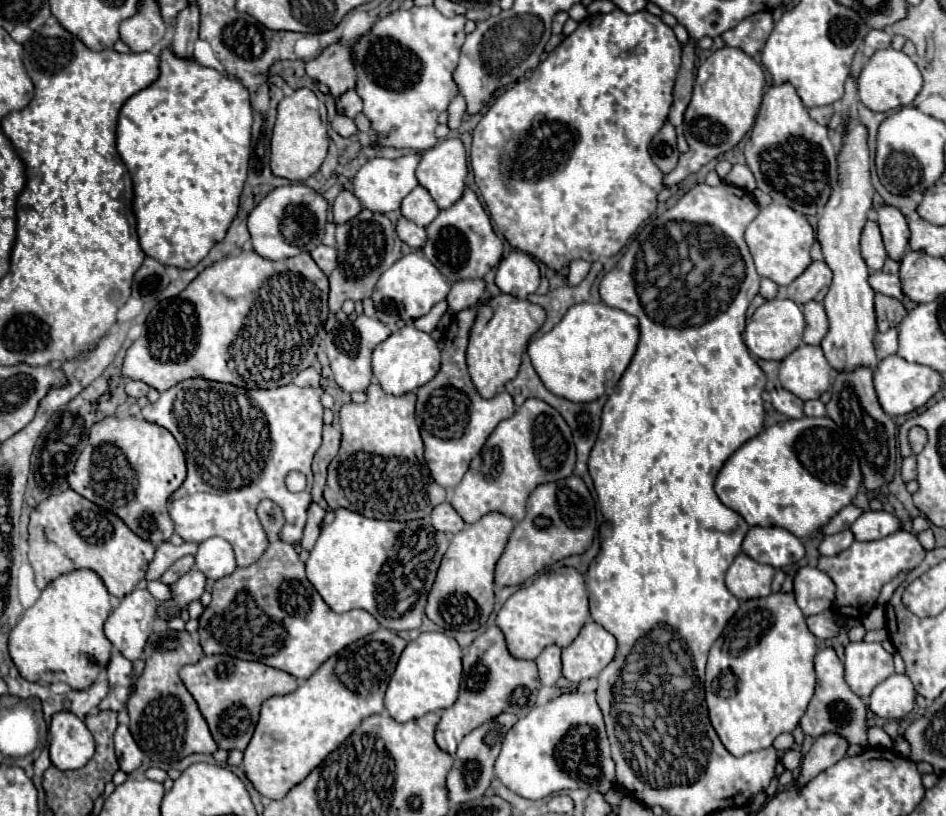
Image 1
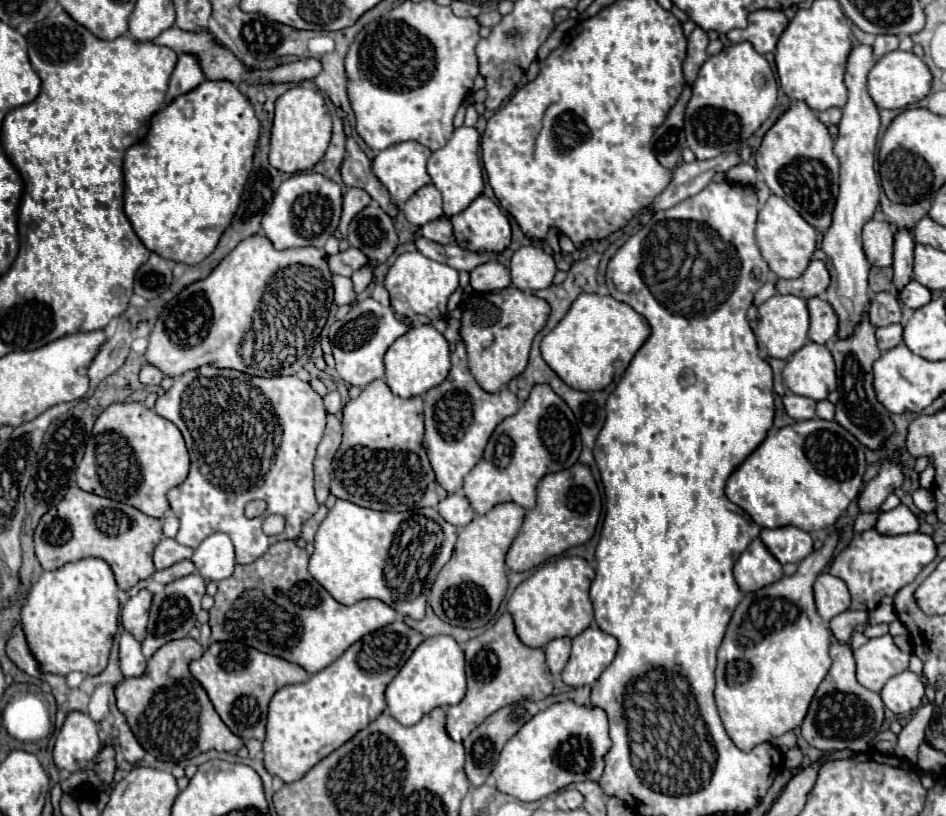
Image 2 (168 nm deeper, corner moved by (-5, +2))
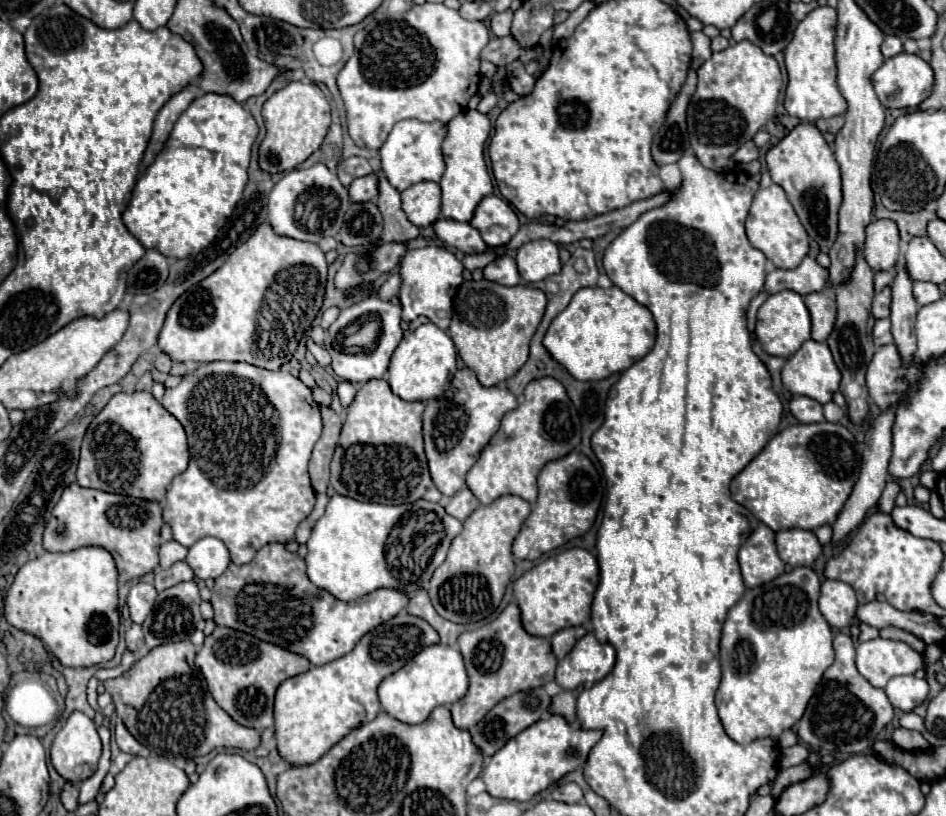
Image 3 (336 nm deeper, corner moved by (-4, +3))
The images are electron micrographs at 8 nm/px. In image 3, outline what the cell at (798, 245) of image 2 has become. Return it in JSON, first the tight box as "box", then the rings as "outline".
{"box":[745,184,809,268],"outline":[[[771,184],[769,188],[759,188],[759,192],[753,198],[745,228],[749,242],[757,250],[761,250],[777,268],[797,268],[809,252],[809,236],[803,224],[799,222],[793,206],[789,204],[785,192],[777,184]]]}

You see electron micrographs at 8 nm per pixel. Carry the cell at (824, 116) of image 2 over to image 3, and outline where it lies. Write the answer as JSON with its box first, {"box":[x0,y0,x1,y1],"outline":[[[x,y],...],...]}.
{"box":[815,116,843,134],"outline":[[[843,116],[821,118],[821,120],[817,120],[815,124],[817,124],[817,128],[819,128],[821,132],[833,132],[833,134],[837,134],[837,132],[841,130],[841,126],[843,126]]]}

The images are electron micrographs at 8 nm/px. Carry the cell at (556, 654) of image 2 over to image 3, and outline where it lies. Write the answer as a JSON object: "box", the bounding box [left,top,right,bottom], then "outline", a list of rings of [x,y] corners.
{"box":[551,626,587,660],"outline":[[[583,626],[559,630],[559,632],[551,638],[551,650],[553,650],[555,658],[557,658],[557,660],[565,658],[565,654],[569,654],[569,650],[575,646],[575,642],[577,642],[585,632],[587,632],[587,630],[585,630]]]}

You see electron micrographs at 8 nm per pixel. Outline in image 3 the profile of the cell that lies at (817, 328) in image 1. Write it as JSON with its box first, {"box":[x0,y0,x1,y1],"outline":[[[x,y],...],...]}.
{"box":[805,292,837,342],"outline":[[[815,292],[805,296],[805,306],[811,314],[811,338],[817,342],[825,342],[833,330],[837,304],[833,296],[825,292]]]}

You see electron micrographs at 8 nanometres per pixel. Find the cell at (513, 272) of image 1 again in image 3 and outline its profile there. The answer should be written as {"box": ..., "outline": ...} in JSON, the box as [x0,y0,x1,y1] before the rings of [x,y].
{"box":[515,240,561,282],"outline":[[[535,240],[523,244],[517,250],[515,262],[519,268],[519,276],[525,282],[541,282],[561,272],[559,248],[549,240]]]}

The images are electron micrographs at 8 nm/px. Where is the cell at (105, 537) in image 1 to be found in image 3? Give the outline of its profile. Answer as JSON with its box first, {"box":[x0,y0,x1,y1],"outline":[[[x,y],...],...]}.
{"box":[43,482,161,584],"outline":[[[73,482],[63,490],[61,500],[51,512],[43,532],[43,548],[47,552],[71,552],[83,546],[105,548],[117,564],[119,582],[125,584],[153,572],[159,564],[157,550],[161,546],[161,524],[161,506],[157,502],[91,490]]]}

